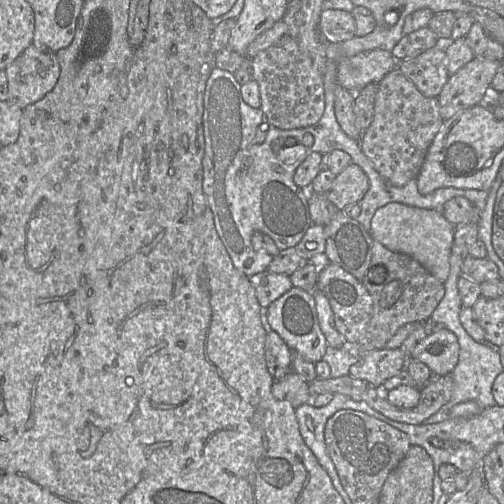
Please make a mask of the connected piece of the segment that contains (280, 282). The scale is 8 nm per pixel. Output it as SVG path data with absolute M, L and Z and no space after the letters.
M267 269L252 275L249 280L256 290L257 300L263 310L293 286L288 275Z

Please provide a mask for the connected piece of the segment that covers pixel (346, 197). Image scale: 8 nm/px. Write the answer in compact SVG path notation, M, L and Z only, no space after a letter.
M351 162L336 175L330 187L323 193L339 209L360 202L370 187L369 178L363 169Z

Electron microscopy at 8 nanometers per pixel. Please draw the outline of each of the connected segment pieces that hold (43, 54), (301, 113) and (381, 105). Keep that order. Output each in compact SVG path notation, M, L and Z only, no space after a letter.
M29 45L6 69L8 101L25 108L49 93L60 76L55 52Z
M294 38L255 55L251 59L251 74L259 85L260 109L269 124L285 130L304 128L316 124L322 117L325 109L323 76Z
M396 68L378 83L374 118L362 134L360 146L387 184L402 187L410 180L417 179L429 147L443 121L438 98L424 96L415 84Z

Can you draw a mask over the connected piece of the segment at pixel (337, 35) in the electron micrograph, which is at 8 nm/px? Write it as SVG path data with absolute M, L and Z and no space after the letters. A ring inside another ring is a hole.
M337 9L323 10L320 18L320 33L331 43L340 43L352 39L356 23L350 12Z

